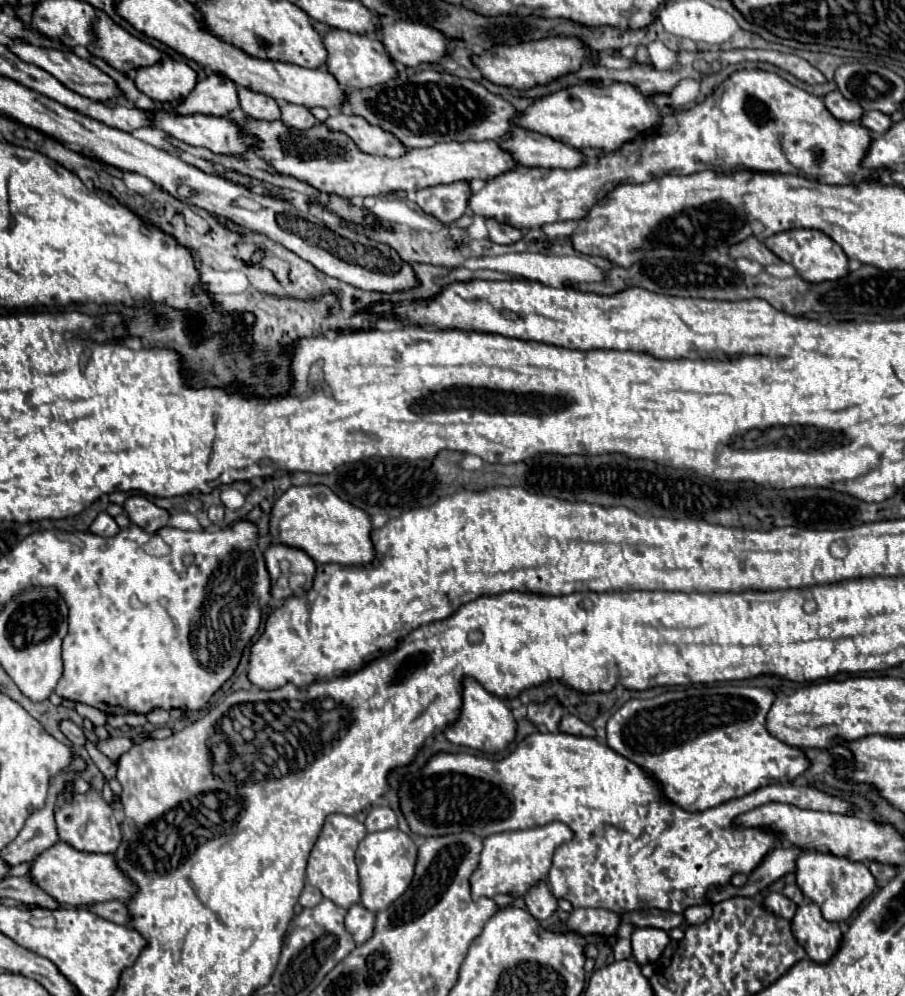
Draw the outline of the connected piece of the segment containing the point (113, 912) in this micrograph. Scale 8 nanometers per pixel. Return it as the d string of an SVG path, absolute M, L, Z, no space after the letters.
M104 901L100 905L90 905L88 911L96 913L102 919L118 923L118 925L128 925L128 921L130 921L128 909L126 909L126 905L122 901Z

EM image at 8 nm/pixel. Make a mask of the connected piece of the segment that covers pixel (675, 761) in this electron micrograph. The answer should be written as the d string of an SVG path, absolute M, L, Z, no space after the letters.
M730 683L710 687L692 685L678 691L664 691L652 699L630 699L608 719L606 745L650 773L660 785L666 801L672 801L684 811L704 811L730 799L744 797L764 785L790 783L808 767L808 759L802 751L778 741L766 731L764 721L772 701L774 693L770 689Z

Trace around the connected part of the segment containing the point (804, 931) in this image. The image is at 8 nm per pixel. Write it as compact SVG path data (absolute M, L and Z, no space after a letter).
M808 901L800 905L790 923L792 935L812 961L826 963L836 955L842 941L842 929L838 923L826 921L816 903Z

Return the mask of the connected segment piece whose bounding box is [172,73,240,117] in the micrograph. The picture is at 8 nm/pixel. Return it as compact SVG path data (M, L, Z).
M220 73L208 75L208 81L200 81L194 91L184 99L184 103L180 103L178 109L172 111L224 117L240 105L236 89L236 83L228 81L226 77L220 77Z

